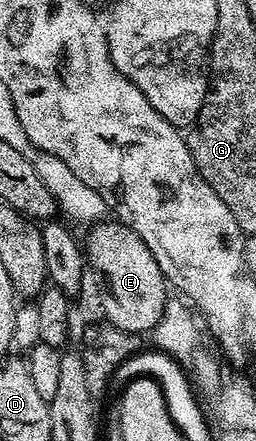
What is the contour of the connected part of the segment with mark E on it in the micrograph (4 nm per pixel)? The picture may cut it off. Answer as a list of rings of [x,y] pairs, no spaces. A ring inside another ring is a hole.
[[[100,222],[86,240],[86,264],[102,274],[105,283],[105,317],[107,323],[127,332],[151,333],[162,318],[164,306],[170,299],[170,288],[164,279],[154,254],[126,225]]]

